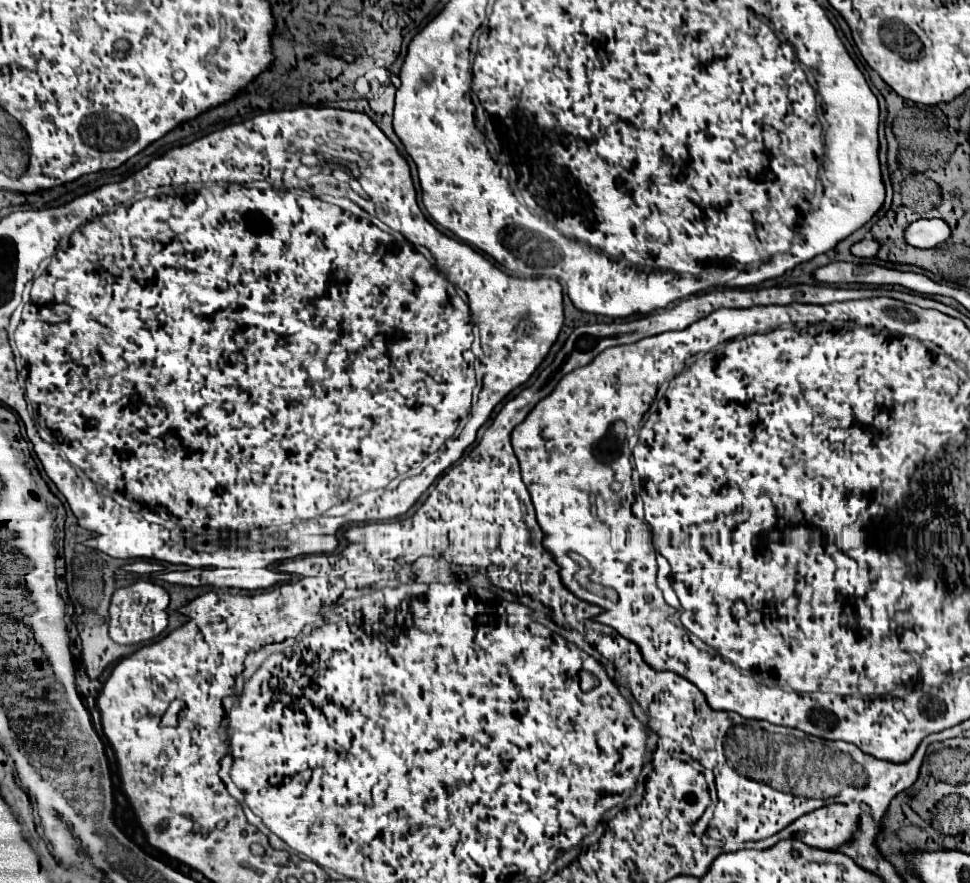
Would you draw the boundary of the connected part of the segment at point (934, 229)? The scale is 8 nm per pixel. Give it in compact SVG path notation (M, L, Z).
M920 219L906 227L904 241L916 249L932 249L944 243L950 235L950 227L942 219Z

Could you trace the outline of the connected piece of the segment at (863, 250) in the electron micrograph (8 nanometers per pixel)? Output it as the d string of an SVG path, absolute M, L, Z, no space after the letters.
M862 239L850 247L850 253L856 257L874 257L874 253L878 253L878 245L870 239Z

